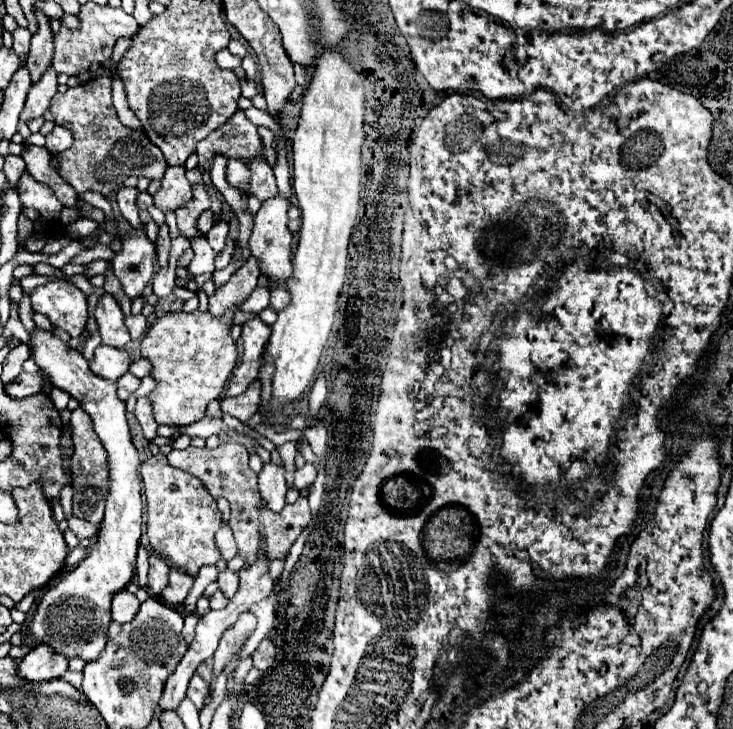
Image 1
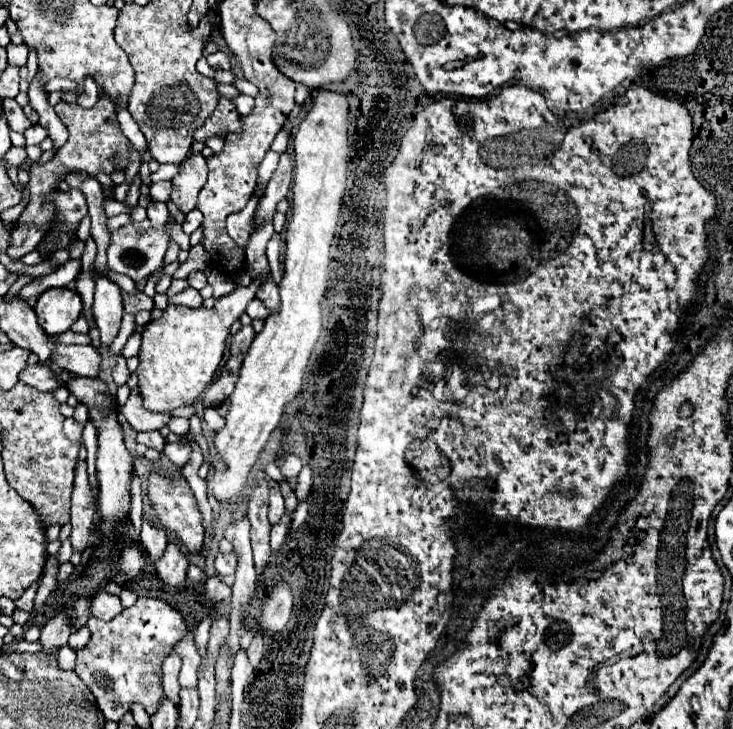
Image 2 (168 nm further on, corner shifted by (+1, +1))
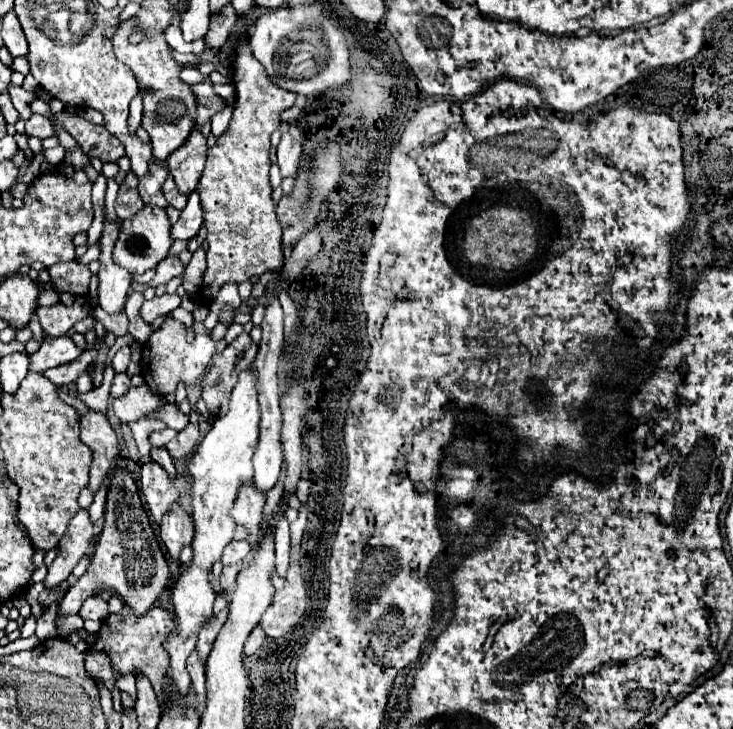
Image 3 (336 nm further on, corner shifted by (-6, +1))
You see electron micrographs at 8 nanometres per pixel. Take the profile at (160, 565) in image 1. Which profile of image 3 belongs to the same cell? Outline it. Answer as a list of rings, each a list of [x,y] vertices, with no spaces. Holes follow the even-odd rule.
[[[148,461],[142,465],[140,491],[146,497],[150,517],[156,527],[160,525],[160,521],[166,515],[166,511],[170,509],[170,505],[174,501],[178,501],[180,495],[188,489],[190,489],[190,481],[184,475],[176,475],[174,479],[170,479],[170,475],[166,471],[162,471],[162,465],[158,465],[154,461]]]

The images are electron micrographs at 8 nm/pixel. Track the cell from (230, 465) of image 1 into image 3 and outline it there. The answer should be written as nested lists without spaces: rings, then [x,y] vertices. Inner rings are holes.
[[[188,425],[166,447],[174,459],[188,459],[190,455],[194,455],[200,441],[199,428],[196,425]]]

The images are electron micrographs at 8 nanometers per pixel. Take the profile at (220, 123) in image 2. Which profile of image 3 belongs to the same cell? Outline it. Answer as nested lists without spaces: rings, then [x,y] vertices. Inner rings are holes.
[[[200,83],[200,85],[192,85],[192,91],[198,99],[198,117],[196,123],[202,127],[206,121],[210,121],[214,117],[214,113],[220,113],[228,103],[218,97],[214,93],[214,89],[208,83]]]

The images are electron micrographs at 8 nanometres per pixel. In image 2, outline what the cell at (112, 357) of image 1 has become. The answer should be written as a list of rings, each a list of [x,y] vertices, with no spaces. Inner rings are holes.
[[[53,337],[55,353],[47,359],[47,367],[51,369],[67,369],[75,375],[97,377],[101,369],[101,355],[91,345],[65,345],[57,337]]]

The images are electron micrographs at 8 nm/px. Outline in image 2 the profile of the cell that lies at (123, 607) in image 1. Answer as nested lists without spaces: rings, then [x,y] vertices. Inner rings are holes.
[[[97,591],[91,597],[89,611],[91,611],[93,617],[97,617],[101,621],[111,621],[115,615],[119,615],[119,611],[123,611],[123,605],[121,605],[117,595],[109,595],[105,591]]]

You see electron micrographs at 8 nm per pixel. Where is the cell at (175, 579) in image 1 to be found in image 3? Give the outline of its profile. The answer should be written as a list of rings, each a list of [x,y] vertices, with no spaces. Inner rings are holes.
[[[174,503],[172,509],[162,517],[160,539],[166,545],[166,551],[172,561],[178,561],[180,551],[192,543],[194,525],[190,521],[190,515],[178,503]]]

